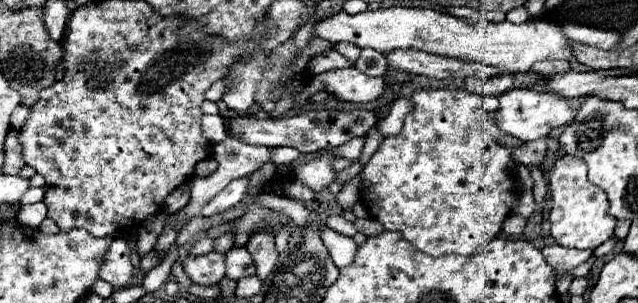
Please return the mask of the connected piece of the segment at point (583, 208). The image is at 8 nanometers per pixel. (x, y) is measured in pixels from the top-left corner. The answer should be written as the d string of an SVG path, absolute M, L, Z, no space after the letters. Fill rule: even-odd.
M545 137L547 151L545 159L553 157L551 167L547 169L549 175L549 195L553 201L553 207L549 211L549 223L551 223L551 237L561 247L575 247L575 249L597 249L601 243L605 243L609 237L613 237L613 229L617 219L613 215L607 215L607 195L597 189L587 179L587 165L583 159L575 159L571 155L563 155L559 147L559 139Z

